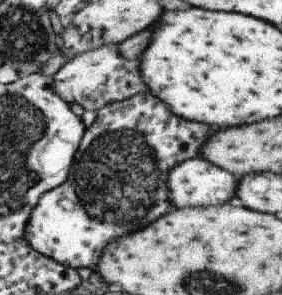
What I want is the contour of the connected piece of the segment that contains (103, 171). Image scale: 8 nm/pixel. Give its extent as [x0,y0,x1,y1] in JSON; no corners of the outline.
[23,93,217,271]

